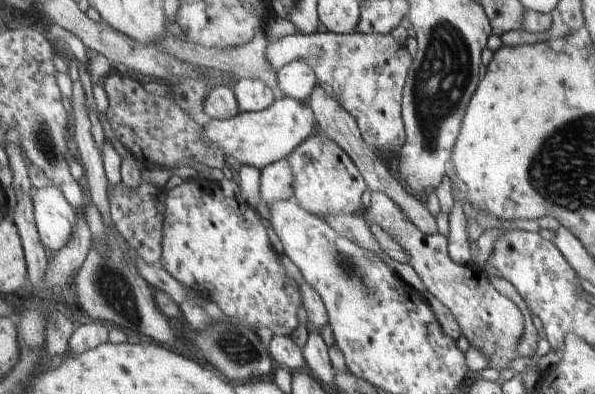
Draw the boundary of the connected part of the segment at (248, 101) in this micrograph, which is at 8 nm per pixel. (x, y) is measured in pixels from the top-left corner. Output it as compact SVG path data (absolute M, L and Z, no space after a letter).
M240 78L233 85L241 112L258 112L270 108L278 99L277 92L263 80Z

